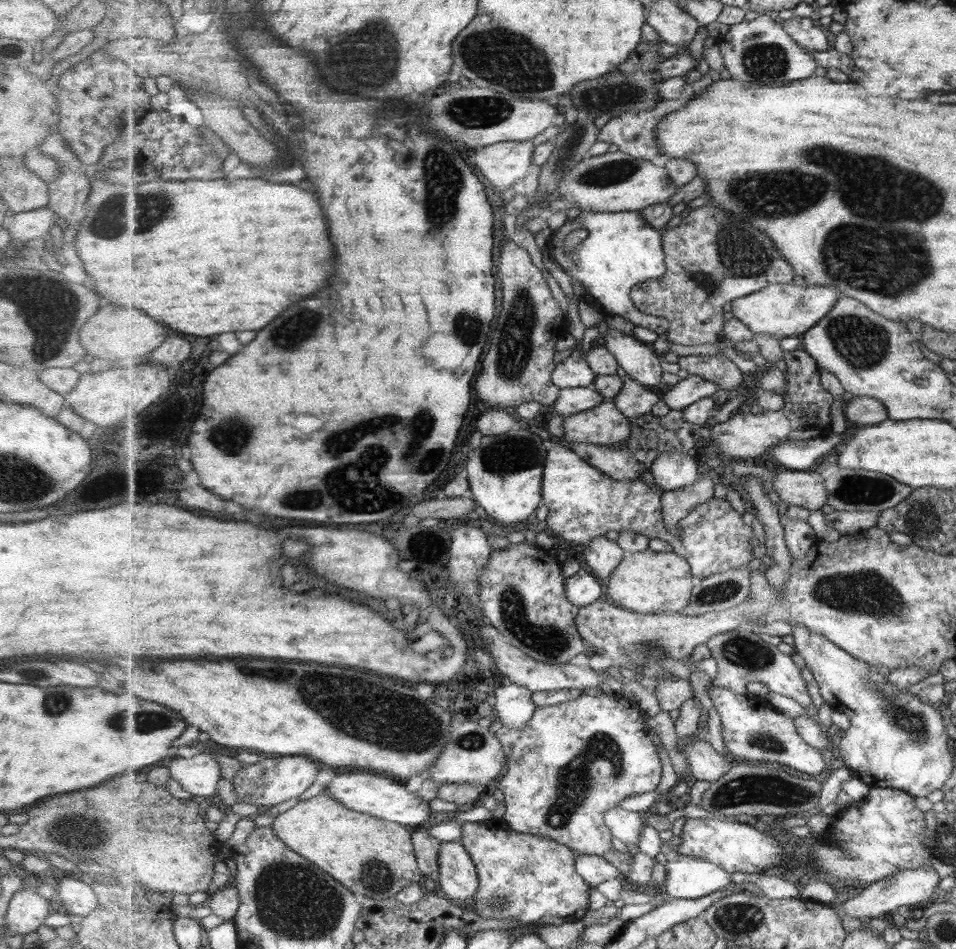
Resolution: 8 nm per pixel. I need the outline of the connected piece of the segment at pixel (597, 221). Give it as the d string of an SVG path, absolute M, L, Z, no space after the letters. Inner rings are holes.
M582 211L577 217L567 220L550 240L548 251L551 258L558 262L565 272L575 278L589 294L588 301L608 316L623 316L633 325L654 331L657 335L667 334L671 322L667 318L647 314L634 303L632 290L641 282L661 278L668 271L665 262L665 250L661 242L663 231L651 226L640 211L627 212L593 212ZM583 228L588 236L583 239L567 257L565 255L565 238L573 230Z

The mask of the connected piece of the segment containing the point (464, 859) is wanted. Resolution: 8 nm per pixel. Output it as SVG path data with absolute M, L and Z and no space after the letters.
M461 841L444 842L439 851L440 893L462 905L469 905L479 894L479 872L474 859Z

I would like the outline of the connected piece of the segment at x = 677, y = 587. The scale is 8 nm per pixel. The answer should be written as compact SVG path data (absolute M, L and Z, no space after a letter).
M626 552L623 562L613 572L606 590L607 597L618 606L641 614L683 612L690 605L697 579L690 562L675 552Z

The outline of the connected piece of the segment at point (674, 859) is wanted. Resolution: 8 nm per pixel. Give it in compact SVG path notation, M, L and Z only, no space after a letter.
M676 854L668 859L665 870L670 899L705 898L732 885L728 870L704 858Z

